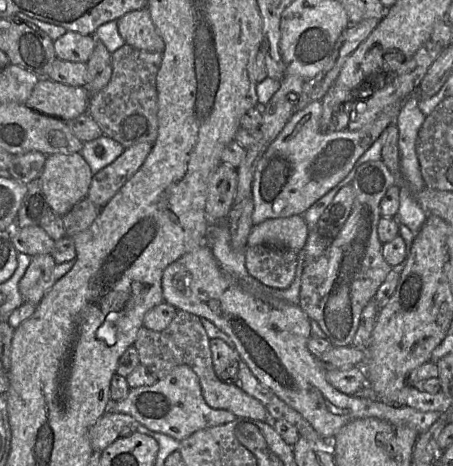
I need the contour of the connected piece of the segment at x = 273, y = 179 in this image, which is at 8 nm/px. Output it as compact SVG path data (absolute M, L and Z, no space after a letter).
M313 101L294 112L257 164L251 189L253 225L268 219L302 215L349 174L357 160L391 123L396 124L401 105L402 102L386 107L371 124L362 129L330 133L320 130L321 101Z

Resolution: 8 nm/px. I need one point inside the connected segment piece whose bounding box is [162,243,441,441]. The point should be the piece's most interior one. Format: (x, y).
(270, 335)

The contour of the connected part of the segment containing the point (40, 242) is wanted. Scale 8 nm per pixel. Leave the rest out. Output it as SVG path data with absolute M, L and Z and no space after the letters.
M13 225L9 232L18 253L27 254L31 257L39 254L52 255L55 241L39 225L25 228L18 228Z

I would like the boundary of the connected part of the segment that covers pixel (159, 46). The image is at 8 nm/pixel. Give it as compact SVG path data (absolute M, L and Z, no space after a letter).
M148 8L128 12L117 20L125 43L139 50L163 53L165 43L158 33Z

